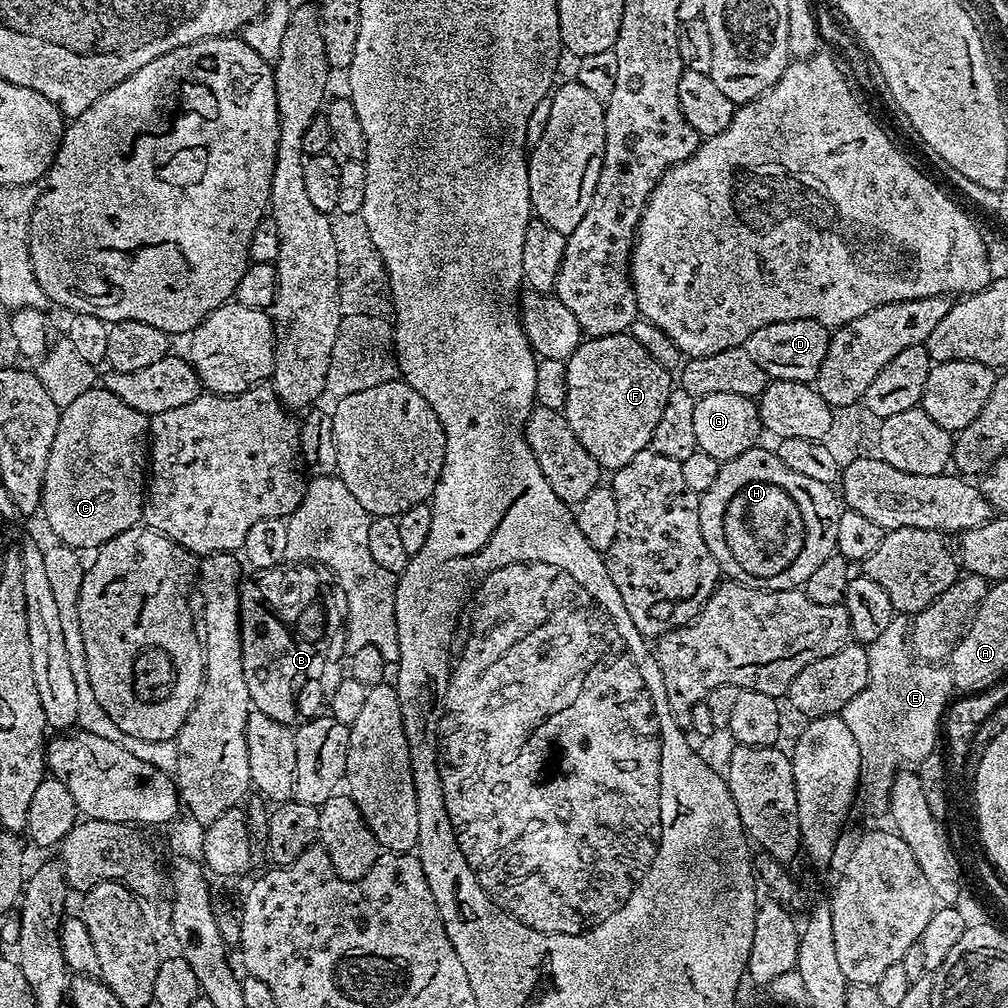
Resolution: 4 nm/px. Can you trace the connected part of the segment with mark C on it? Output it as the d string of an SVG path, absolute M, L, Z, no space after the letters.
M103 386L94 387L86 394L81 394L74 402L70 402L70 406L62 409L60 425L57 434L54 436L53 446L50 447L49 461L46 462L42 503L43 511L48 511L48 528L56 535L53 537L59 543L66 544L68 547L77 550L85 550L84 548L95 550L106 542L110 542L110 538L122 534L122 530L130 530L141 523L144 514L144 497L146 495L146 441L149 436L149 417L144 416L130 406L126 406L126 402L122 402L122 398L114 398L114 394Z

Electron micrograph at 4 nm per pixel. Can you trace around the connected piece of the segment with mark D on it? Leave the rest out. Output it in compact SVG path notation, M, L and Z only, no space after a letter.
M791 320L790 322L774 322L762 326L762 330L754 330L743 348L766 370L772 380L789 380L812 384L818 370L822 370L822 362L826 359L826 350L832 341L830 329L816 320Z

